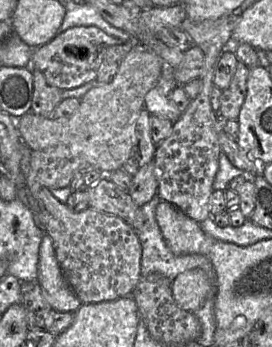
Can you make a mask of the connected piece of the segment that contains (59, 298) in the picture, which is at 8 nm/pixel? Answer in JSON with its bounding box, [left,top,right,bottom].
[37,235,82,313]

